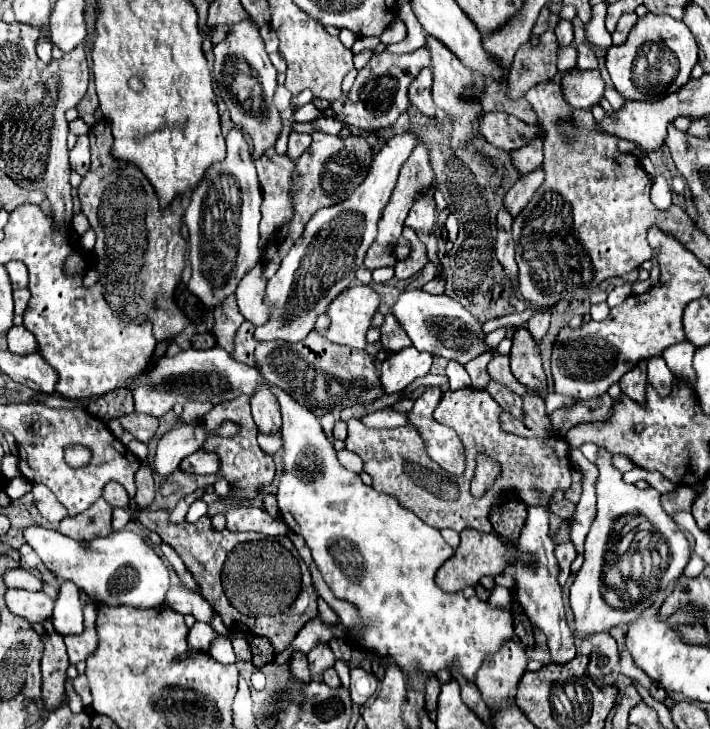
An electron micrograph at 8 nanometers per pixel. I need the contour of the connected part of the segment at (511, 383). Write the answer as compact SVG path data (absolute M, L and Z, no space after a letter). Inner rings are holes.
M496 353L496 355L490 359L490 363L488 363L488 373L490 373L490 377L492 377L494 381L502 383L504 387L508 387L510 391L518 393L520 397L528 391L528 389L512 375L510 365L508 365L508 355L498 355L498 353Z

